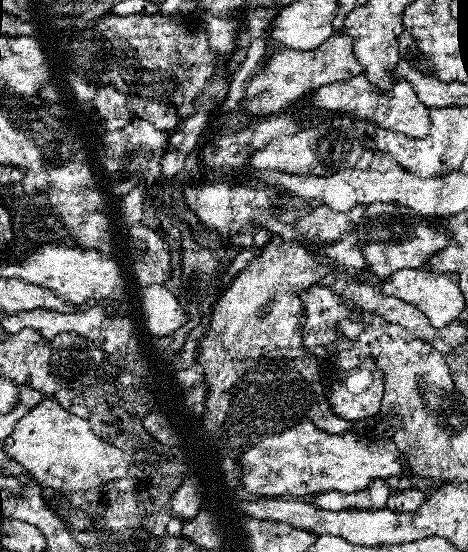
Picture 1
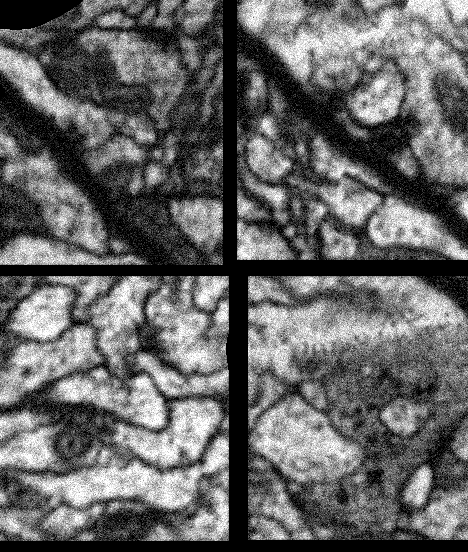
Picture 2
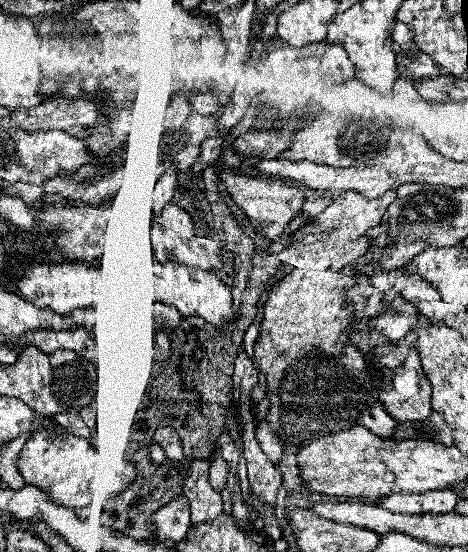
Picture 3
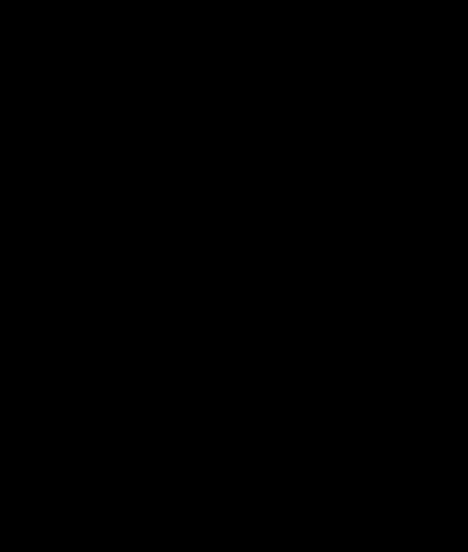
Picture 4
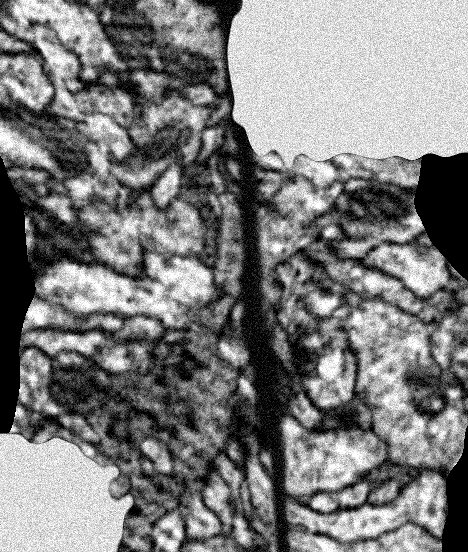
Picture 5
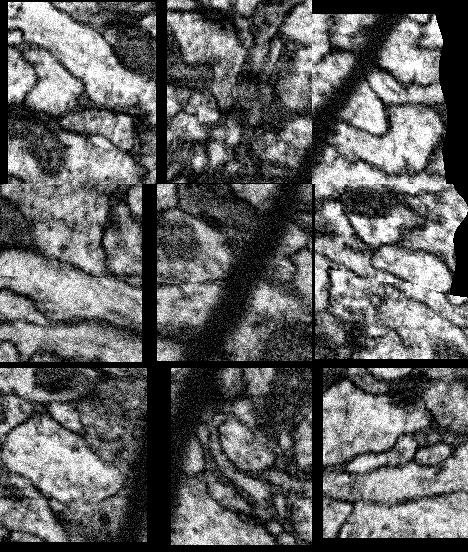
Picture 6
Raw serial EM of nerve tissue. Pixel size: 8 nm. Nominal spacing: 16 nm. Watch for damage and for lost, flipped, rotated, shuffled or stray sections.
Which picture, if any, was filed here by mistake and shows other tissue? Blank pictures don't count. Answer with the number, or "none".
none

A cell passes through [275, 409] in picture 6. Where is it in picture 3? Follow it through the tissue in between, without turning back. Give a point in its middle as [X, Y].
[312, 384]

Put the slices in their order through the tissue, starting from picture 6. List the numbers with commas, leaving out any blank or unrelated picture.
6, 2, 1, 5, 3

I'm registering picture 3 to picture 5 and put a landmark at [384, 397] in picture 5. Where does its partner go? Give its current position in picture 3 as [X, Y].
[460, 420]

